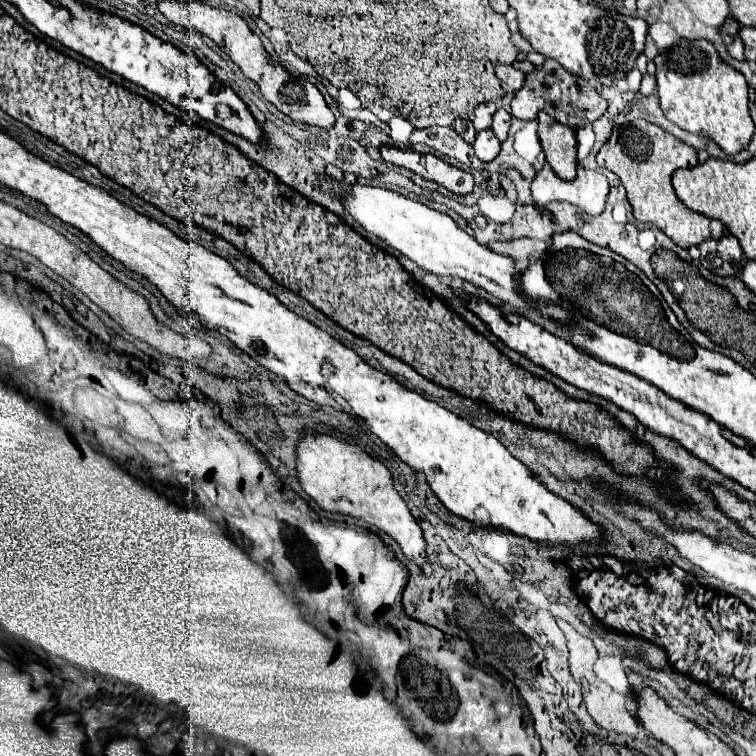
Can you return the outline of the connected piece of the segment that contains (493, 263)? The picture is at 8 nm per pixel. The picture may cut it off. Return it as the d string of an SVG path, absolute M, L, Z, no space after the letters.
M318 174L316 184L322 192L334 194L340 204L344 206L344 212L350 214L368 234L374 234L380 238L384 244L390 248L398 250L406 258L410 258L414 264L418 264L422 270L432 272L440 278L448 276L458 276L462 280L468 280L486 292L498 296L502 302L510 302L514 310L522 316L532 316L534 320L550 326L554 334L560 334L558 326L554 322L570 322L570 314L562 310L560 306L530 306L518 292L518 268L514 266L514 260L508 256L500 256L486 246L478 244L472 236L468 236L464 230L456 226L456 222L442 214L436 212L420 202L414 202L406 196L400 196L396 192L390 192L386 188L372 188L372 186L362 186L362 184L344 184L328 174Z

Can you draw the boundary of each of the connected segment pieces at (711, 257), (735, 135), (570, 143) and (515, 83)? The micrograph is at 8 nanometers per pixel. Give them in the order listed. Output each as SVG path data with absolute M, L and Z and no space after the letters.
M724 234L718 240L704 240L698 244L702 256L700 262L704 268L718 276L738 276L740 264L744 264L744 254L738 240L732 234Z
M680 38L670 48L658 52L654 64L660 108L670 122L714 140L730 156L750 144L754 124L748 112L746 78L718 56L712 42Z
M540 112L538 114L538 138L542 144L542 152L552 170L564 178L576 178L576 136L570 126L556 122L552 116Z
M496 66L496 76L504 82L504 84L508 84L514 92L518 92L520 88L522 88L522 84L524 84L524 72L520 72L520 70L516 70L516 68L512 68L512 66Z

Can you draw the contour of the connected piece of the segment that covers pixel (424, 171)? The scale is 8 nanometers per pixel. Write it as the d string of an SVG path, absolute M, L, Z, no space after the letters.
M382 146L380 154L386 162L408 168L414 174L426 180L432 180L454 194L470 194L474 188L474 178L470 172L454 168L442 162L440 158L436 158L434 154L420 154L414 150L400 150L400 148L388 148L388 146Z

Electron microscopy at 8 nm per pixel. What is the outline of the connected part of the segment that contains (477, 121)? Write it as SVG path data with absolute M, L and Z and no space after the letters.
M482 102L476 106L474 110L474 118L472 118L472 124L474 128L480 132L480 130L488 130L490 128L490 122L492 122L492 114L498 110L498 104L496 102Z

